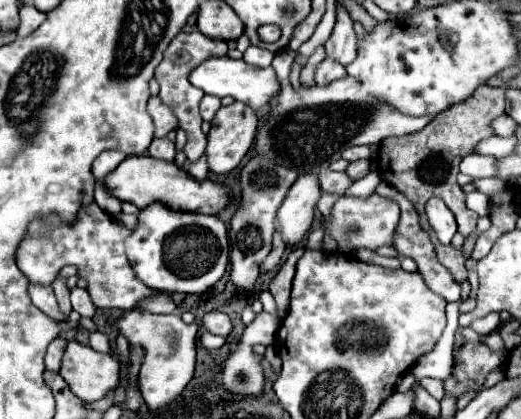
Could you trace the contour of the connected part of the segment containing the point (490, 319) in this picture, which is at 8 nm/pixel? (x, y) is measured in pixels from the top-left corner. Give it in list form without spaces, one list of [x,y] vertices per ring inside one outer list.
[[[495,312],[495,314],[489,314],[489,316],[485,316],[485,318],[475,320],[471,326],[473,326],[473,330],[475,330],[477,334],[491,334],[493,330],[499,328],[499,324],[501,324],[501,320],[499,320],[499,314]]]

